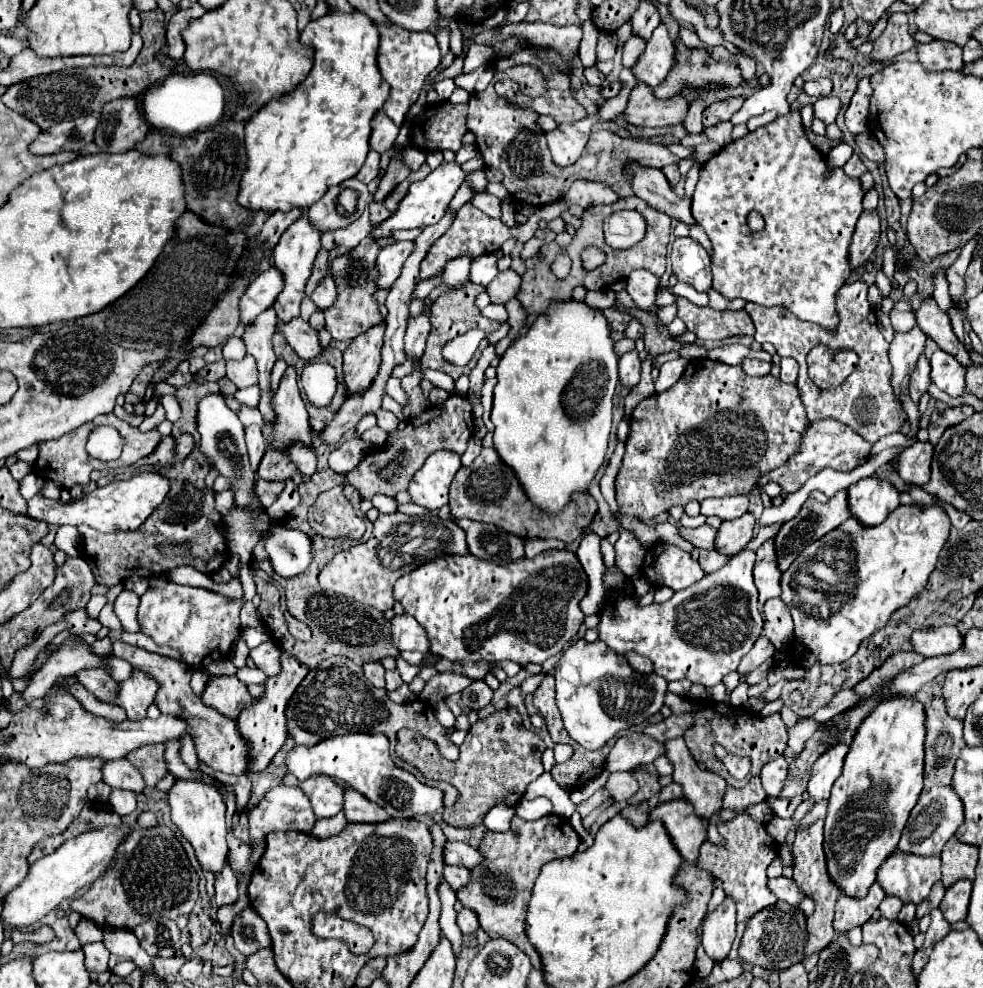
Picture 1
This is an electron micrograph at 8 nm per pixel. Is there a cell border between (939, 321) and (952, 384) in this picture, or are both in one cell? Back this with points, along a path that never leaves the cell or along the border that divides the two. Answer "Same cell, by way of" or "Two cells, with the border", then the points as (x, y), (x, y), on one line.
Two cells, with the border (939, 349), (949, 352), (949, 354), (954, 356), (954, 359), (958, 360), (958, 363), (967, 367)

